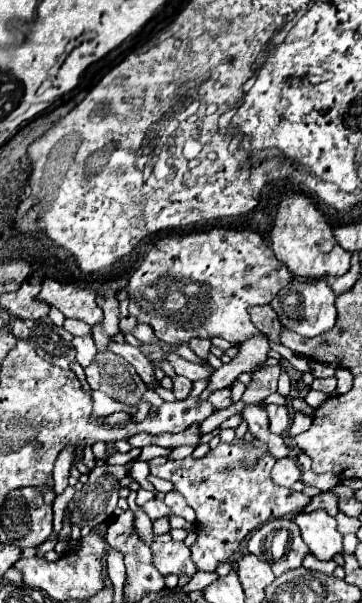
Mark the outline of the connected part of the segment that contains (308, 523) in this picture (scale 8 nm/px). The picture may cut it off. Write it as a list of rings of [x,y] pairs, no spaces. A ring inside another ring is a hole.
[[[326,511],[300,513],[294,517],[294,523],[300,527],[302,539],[316,559],[330,561],[336,553],[342,553],[342,535],[336,529],[336,519]]]

